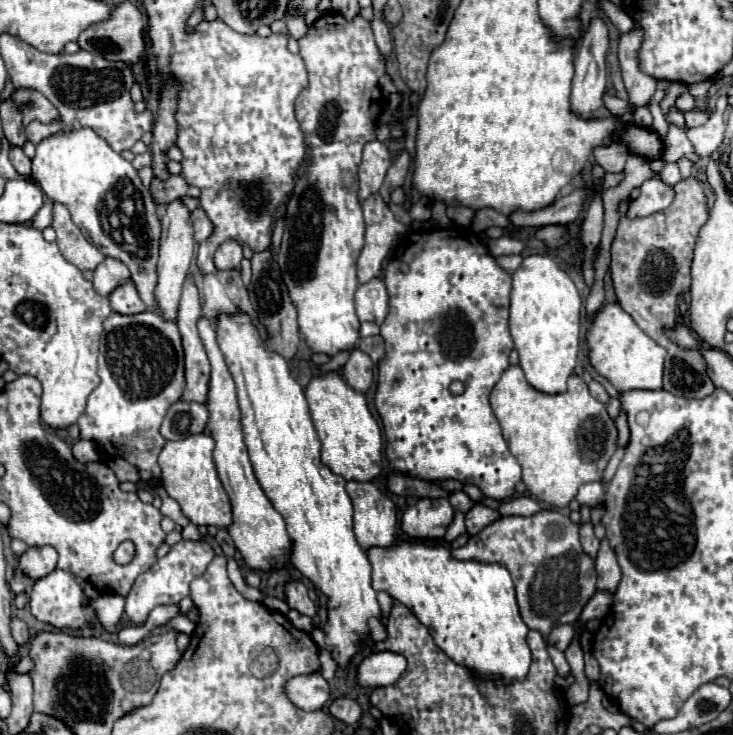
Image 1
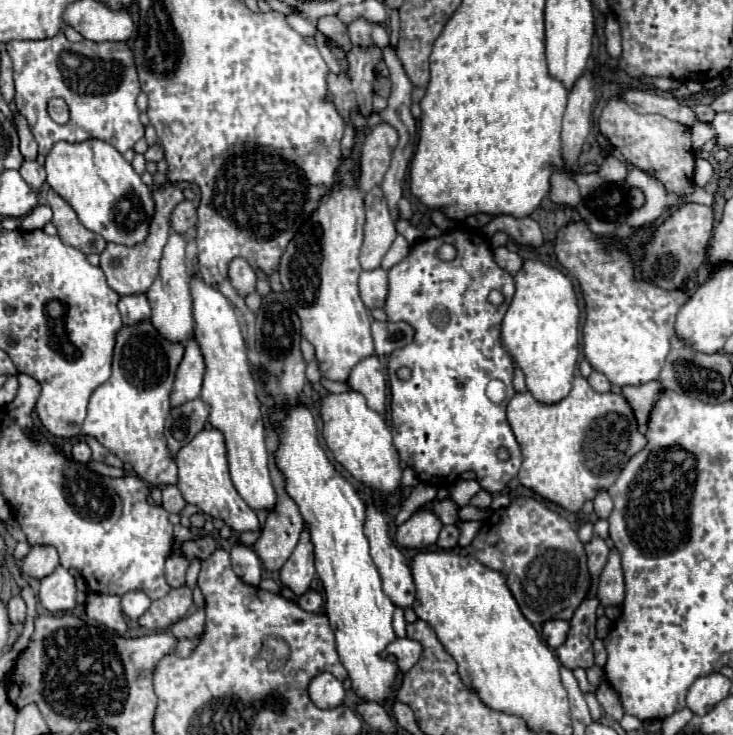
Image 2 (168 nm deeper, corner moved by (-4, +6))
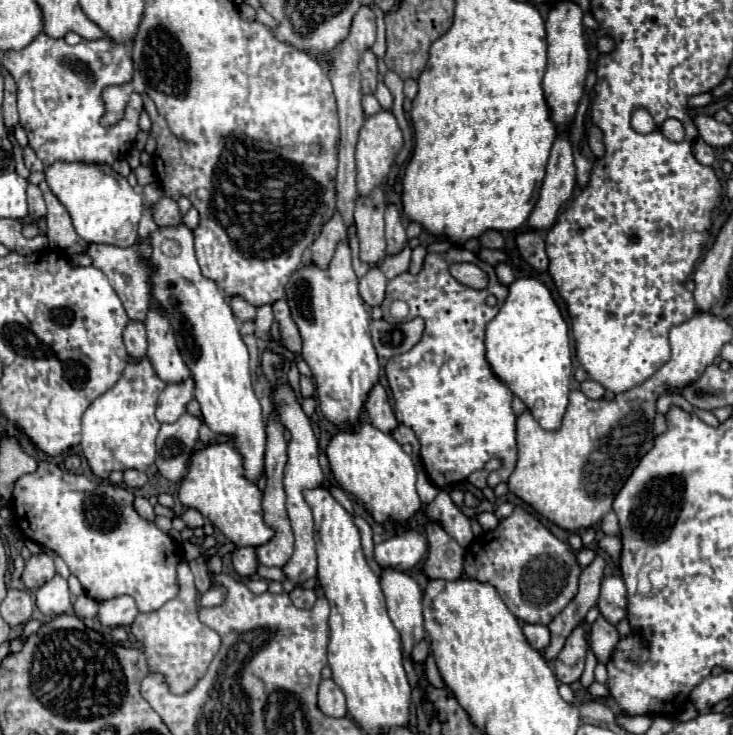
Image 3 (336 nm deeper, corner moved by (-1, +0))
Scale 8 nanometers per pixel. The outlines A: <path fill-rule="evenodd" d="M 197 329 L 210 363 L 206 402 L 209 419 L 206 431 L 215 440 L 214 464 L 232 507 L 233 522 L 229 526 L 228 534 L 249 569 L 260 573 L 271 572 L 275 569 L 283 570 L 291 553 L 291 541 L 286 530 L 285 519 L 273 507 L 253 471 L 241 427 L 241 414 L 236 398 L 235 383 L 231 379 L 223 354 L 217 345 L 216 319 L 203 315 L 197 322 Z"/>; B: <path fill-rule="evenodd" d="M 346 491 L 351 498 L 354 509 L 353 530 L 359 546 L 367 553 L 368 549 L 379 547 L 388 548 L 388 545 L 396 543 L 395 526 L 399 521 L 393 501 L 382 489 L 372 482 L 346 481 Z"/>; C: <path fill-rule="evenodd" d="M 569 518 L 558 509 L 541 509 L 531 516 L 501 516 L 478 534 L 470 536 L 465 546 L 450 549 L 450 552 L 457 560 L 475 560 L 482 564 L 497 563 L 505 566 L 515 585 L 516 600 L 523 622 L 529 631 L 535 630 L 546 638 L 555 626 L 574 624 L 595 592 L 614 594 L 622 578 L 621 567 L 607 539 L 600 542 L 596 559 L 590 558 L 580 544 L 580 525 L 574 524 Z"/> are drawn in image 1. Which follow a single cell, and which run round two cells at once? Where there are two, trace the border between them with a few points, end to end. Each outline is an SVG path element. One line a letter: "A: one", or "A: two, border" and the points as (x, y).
A: one
B: one
C: two, border (594, 559), (593, 565), (596, 573), (595, 586), (597, 591)

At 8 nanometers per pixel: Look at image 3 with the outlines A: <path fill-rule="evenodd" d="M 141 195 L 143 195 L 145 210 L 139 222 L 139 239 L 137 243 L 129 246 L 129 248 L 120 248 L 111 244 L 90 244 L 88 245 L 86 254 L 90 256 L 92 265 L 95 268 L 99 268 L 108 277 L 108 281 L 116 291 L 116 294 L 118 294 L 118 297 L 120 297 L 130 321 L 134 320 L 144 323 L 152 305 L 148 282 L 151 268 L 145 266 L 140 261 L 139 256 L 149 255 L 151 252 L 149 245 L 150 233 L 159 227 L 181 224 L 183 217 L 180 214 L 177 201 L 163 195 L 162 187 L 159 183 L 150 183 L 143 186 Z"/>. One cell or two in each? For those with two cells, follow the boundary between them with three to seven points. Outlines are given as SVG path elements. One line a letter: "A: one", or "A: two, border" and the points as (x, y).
A: two, border (163, 195), (151, 206), (150, 210), (153, 220), (159, 226)

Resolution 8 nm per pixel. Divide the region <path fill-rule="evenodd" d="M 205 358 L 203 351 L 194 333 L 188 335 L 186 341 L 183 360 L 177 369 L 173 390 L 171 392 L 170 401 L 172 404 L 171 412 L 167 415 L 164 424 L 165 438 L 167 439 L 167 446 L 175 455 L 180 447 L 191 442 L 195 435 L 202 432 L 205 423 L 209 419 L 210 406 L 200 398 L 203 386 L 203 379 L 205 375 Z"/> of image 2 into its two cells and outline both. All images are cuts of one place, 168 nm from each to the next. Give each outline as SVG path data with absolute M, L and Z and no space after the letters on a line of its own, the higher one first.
M194 333L188 335L183 360L177 369L170 401L172 407L200 398L205 375L205 358Z
M195 398L172 407L164 424L167 446L175 455L180 447L191 442L195 435L202 432L205 423L209 419L210 406L202 398Z

